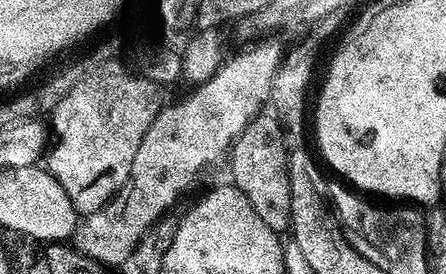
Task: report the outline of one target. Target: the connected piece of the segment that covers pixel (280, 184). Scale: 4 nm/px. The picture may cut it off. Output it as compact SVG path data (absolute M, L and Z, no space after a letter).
M261 114L252 117L243 135L239 137L230 152L232 160L232 180L239 192L246 194L250 206L277 234L291 229L291 184L288 173L288 145L284 142L284 130L281 121Z

